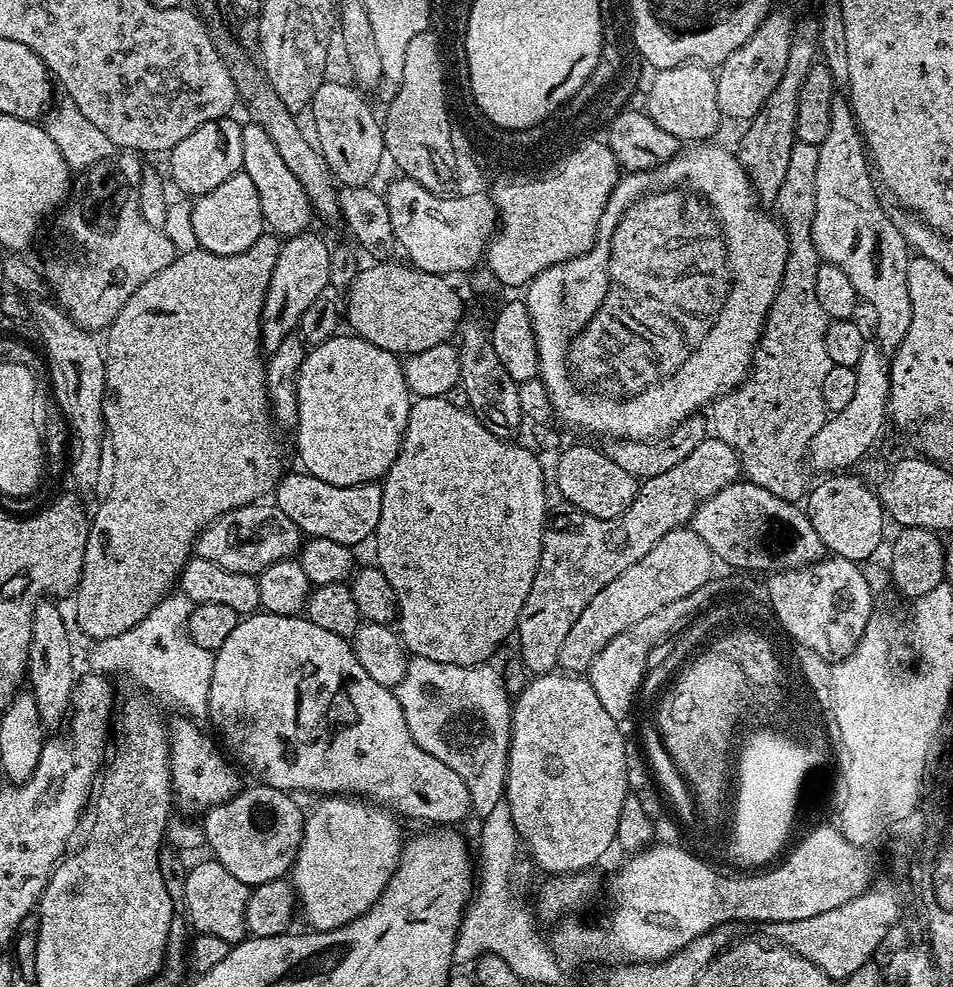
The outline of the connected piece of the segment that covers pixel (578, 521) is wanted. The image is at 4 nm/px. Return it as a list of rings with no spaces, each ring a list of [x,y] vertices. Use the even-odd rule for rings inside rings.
[[[712,434],[698,442],[697,448],[688,457],[682,458],[678,466],[643,481],[639,485],[634,502],[630,502],[628,509],[618,514],[618,518],[594,518],[594,514],[586,514],[571,506],[564,506],[561,512],[553,511],[544,529],[538,570],[534,574],[530,594],[526,594],[526,602],[522,606],[522,614],[514,633],[515,639],[520,639],[520,660],[529,668],[529,673],[543,674],[553,671],[559,662],[562,642],[582,610],[586,608],[586,604],[628,566],[638,562],[654,549],[655,543],[664,534],[675,528],[685,527],[696,513],[696,505],[700,501],[718,494],[718,490],[728,484],[735,484],[741,476],[740,457],[736,455],[736,451]]]

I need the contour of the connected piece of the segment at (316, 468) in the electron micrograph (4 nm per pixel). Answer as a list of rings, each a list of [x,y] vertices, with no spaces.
[[[337,334],[315,345],[305,355],[296,379],[298,414],[294,431],[299,467],[314,478],[322,478],[322,482],[330,482],[330,486],[371,484],[388,473],[394,458],[398,458],[414,399],[408,391],[404,366],[397,353],[382,350],[355,334],[347,335]]]

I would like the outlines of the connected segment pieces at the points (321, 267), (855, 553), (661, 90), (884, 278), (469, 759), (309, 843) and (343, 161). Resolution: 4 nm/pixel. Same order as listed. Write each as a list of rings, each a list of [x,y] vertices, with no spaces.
[[[299,232],[296,236],[287,237],[280,245],[278,262],[274,262],[260,319],[260,343],[265,353],[270,354],[278,350],[278,346],[282,346],[282,338],[299,329],[302,310],[306,310],[306,306],[310,306],[314,298],[329,291],[332,248],[322,237],[315,236],[314,232]]]
[[[828,474],[816,489],[806,496],[806,511],[818,538],[822,538],[825,549],[833,556],[847,560],[865,562],[880,548],[884,540],[886,513],[879,495],[868,484],[863,484],[852,474]]]
[[[695,62],[679,64],[673,68],[661,68],[655,73],[652,85],[648,88],[648,117],[659,128],[666,130],[681,142],[708,142],[722,125],[718,110],[716,77],[711,67]]]
[[[844,98],[833,99],[830,106],[830,131],[818,146],[818,166],[814,170],[814,222],[812,223],[812,241],[821,261],[838,266],[850,278],[857,297],[872,307],[876,315],[876,337],[874,343],[885,354],[895,353],[910,330],[912,317],[910,291],[907,286],[907,266],[910,259],[910,247],[902,234],[895,228],[889,216],[889,209],[880,205],[880,196],[876,193],[877,181],[870,167],[870,157],[866,151],[860,125],[852,112],[851,103]]]
[[[412,656],[408,661],[408,673],[394,689],[398,702],[402,706],[402,714],[410,726],[410,734],[414,734],[414,742],[418,742],[418,746],[422,746],[422,750],[426,750],[426,754],[434,754],[434,758],[438,758],[438,762],[446,762],[446,766],[450,766],[450,770],[454,770],[454,774],[458,774],[458,778],[462,778],[462,782],[466,782],[466,786],[470,790],[470,798],[472,799],[472,812],[480,818],[488,815],[490,810],[504,795],[504,779],[508,773],[508,743],[512,737],[513,701],[510,699],[510,696],[508,700],[508,688],[504,685],[504,676],[494,665],[495,663],[489,662],[486,664],[475,664],[471,668],[470,666],[454,666],[446,662],[430,662],[430,658]]]
[[[343,794],[328,796],[316,809],[307,813],[304,821],[304,837],[298,846],[296,861],[292,863],[290,883],[296,891],[299,911],[309,929],[329,932],[341,928],[346,922],[358,918],[386,890],[390,878],[400,860],[400,824],[393,813],[371,802]]]
[[[328,78],[318,86],[310,105],[312,120],[316,123],[314,144],[322,158],[326,158],[337,185],[363,188],[373,183],[380,163],[385,163],[384,129],[371,106],[364,101],[361,89],[348,84]]]

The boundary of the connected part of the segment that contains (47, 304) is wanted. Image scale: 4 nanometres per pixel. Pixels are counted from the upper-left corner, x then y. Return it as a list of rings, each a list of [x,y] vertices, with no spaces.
[[[31,297],[28,300],[28,313],[44,341],[48,377],[52,380],[58,406],[68,420],[70,450],[75,454],[72,472],[80,483],[94,486],[100,478],[102,452],[104,450],[105,453],[107,437],[107,424],[104,420],[104,395],[107,388],[103,347],[93,333],[78,326],[69,318],[67,312],[51,299]]]

